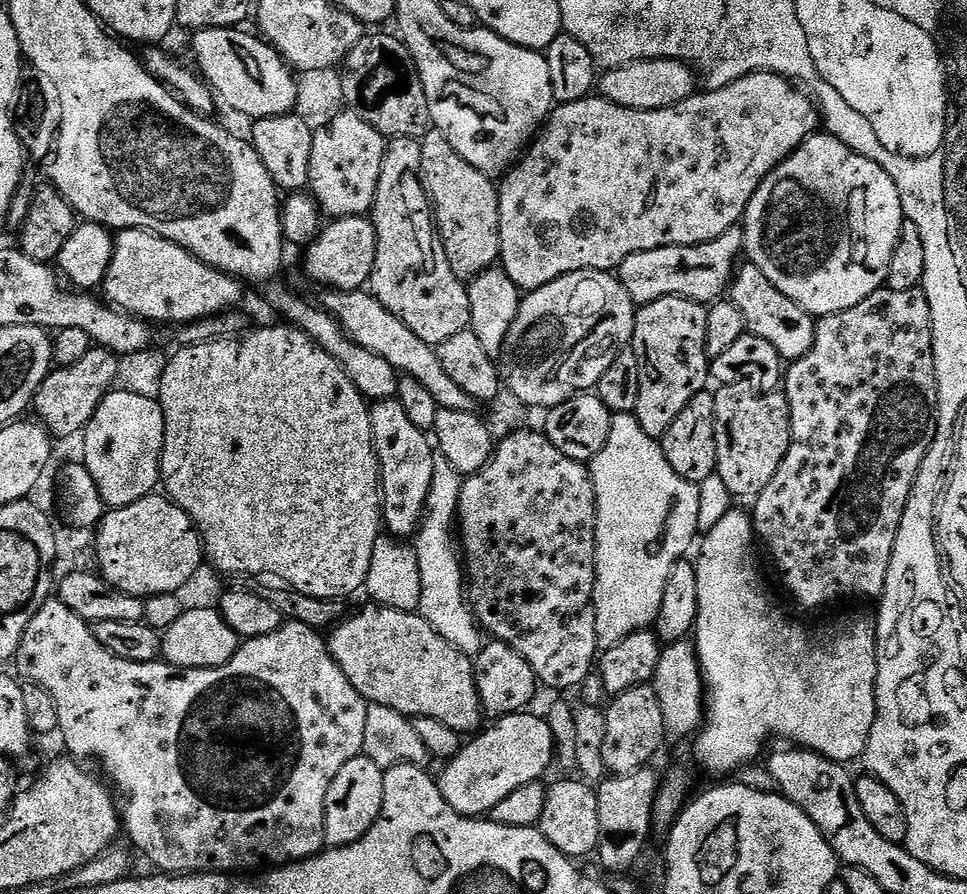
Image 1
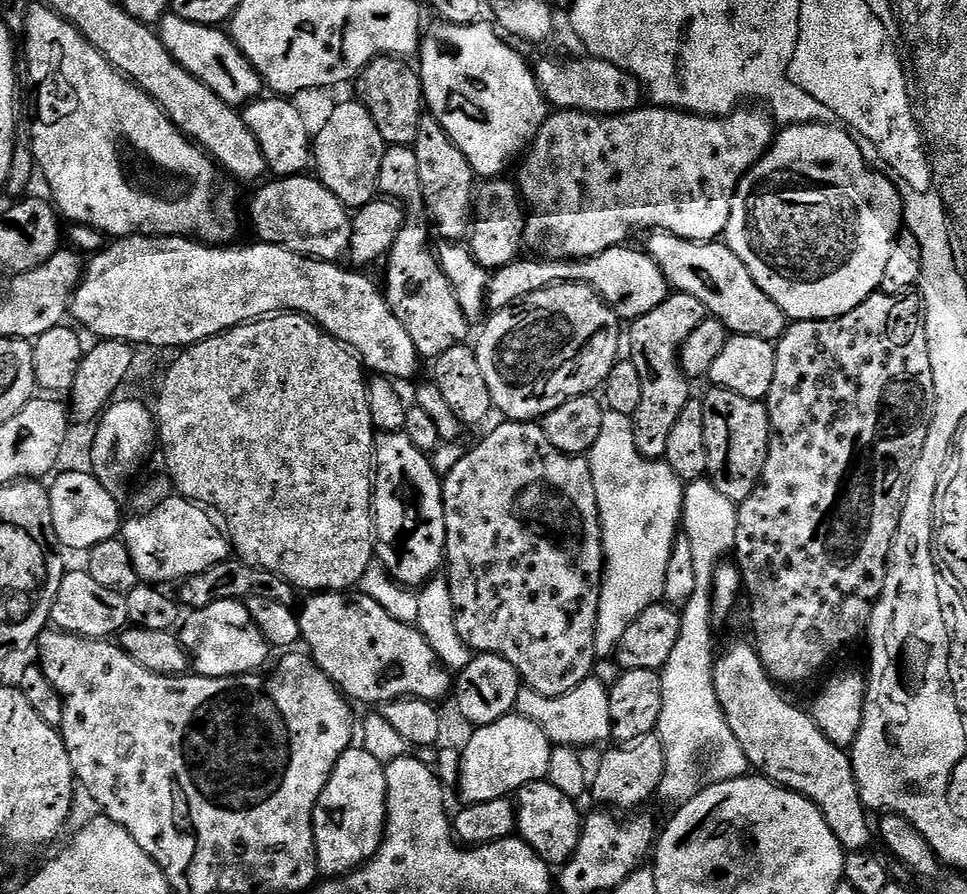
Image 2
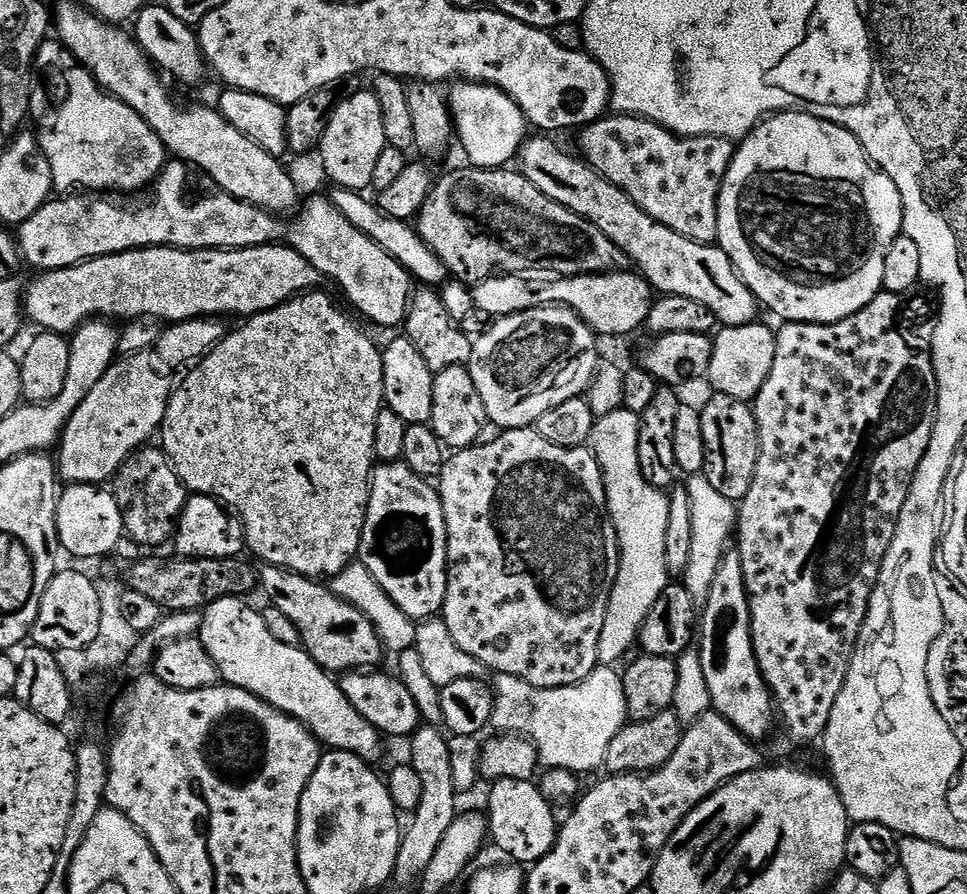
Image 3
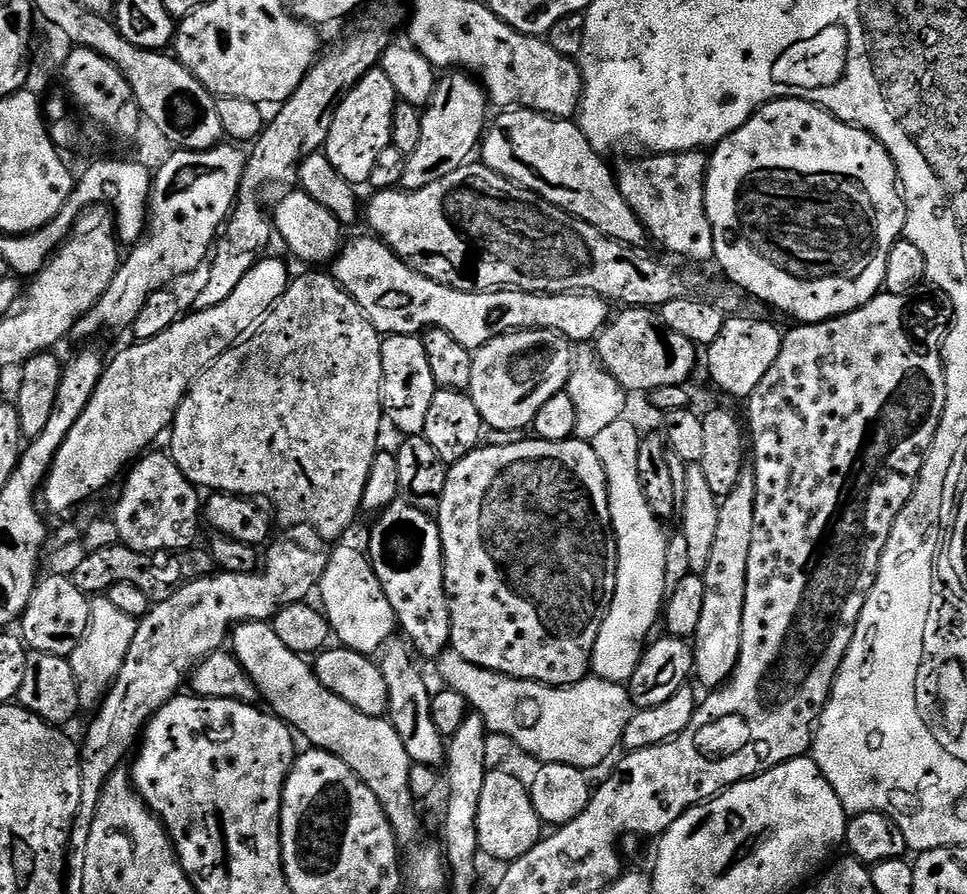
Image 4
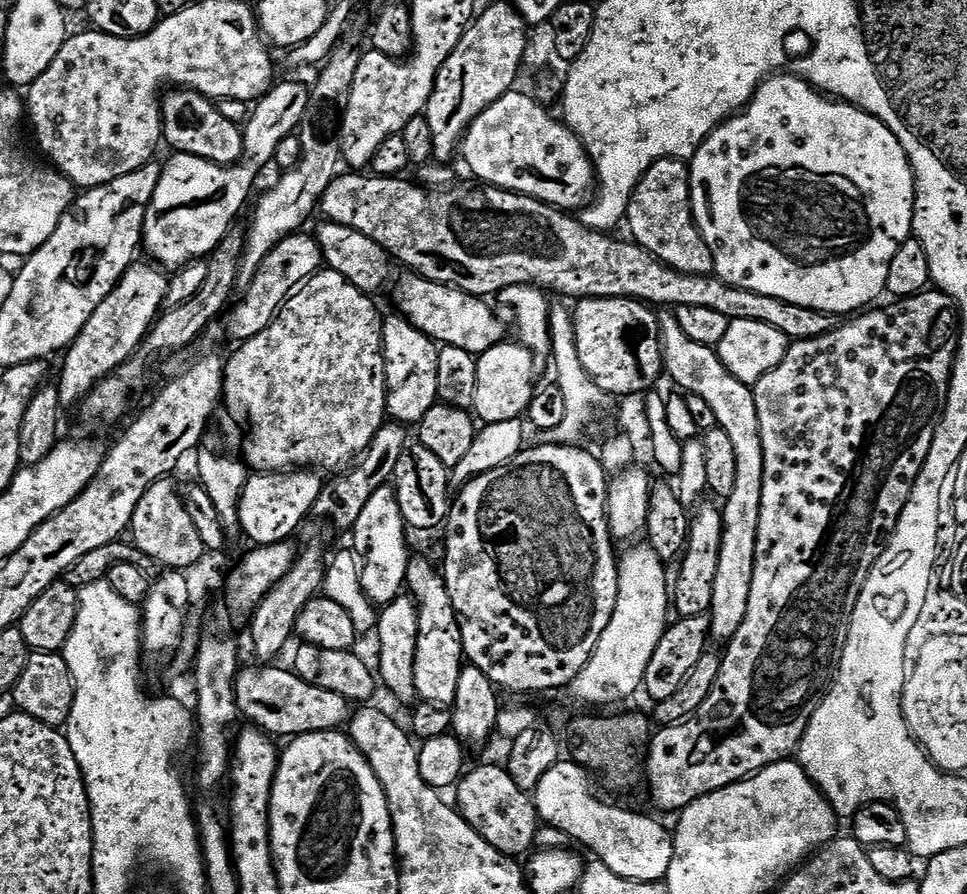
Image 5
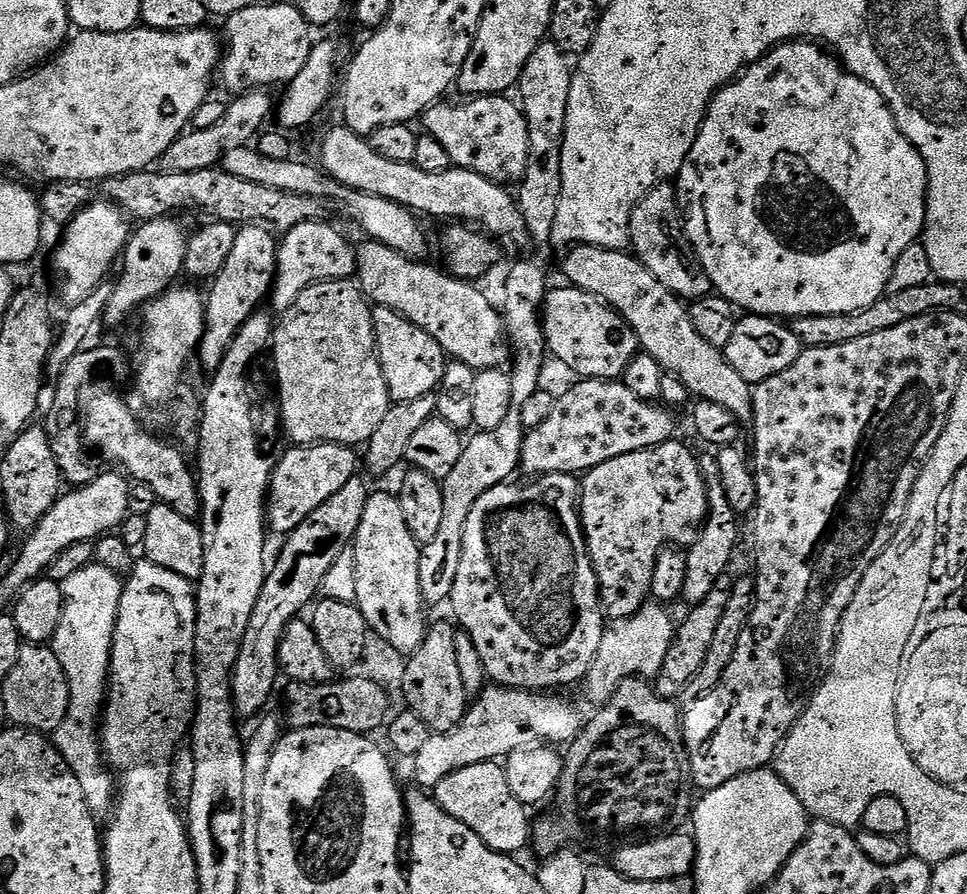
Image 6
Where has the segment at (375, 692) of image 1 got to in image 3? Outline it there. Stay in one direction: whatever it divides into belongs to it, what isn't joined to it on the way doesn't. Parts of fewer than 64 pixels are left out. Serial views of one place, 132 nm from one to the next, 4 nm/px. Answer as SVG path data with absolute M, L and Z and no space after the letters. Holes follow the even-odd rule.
M261 563L258 568L258 584L268 595L267 603L282 610L294 626L298 626L300 644L304 651L318 662L325 672L343 674L353 670L368 670L386 656L386 649L380 643L376 627L350 602L338 598L327 583L311 576L299 576L273 564Z

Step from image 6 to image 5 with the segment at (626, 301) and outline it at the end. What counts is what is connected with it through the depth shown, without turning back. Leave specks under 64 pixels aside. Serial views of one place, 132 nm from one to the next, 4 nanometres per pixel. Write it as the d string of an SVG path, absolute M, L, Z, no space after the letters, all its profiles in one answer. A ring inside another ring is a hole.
M664 310L659 313L660 340L664 350L664 372L685 393L703 398L716 415L716 423L726 430L734 445L734 491L723 501L724 526L722 551L718 558L718 575L714 578L714 602L710 619L713 641L727 642L738 634L738 626L746 618L750 602L750 582L754 582L754 554L758 546L758 518L762 510L762 470L764 451L758 422L758 406L754 406L754 394L747 384L738 382L726 366L722 366L715 348L694 342L678 326L675 315Z

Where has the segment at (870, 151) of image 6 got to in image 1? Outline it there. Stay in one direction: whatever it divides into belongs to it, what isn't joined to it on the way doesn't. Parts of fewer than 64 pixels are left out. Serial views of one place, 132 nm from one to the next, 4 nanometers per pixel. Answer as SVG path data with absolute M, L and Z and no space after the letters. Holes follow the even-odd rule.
M813 134L805 140L800 149L786 157L765 178L762 186L758 186L754 198L750 198L742 221L744 252L751 264L758 266L758 270L762 270L762 274L766 274L766 278L770 278L770 282L774 282L774 286L778 286L778 290L782 290L782 294L786 294L786 298L794 298L794 302L798 302L798 306L802 306L813 318L819 318L838 314L842 310L850 310L854 306L858 306L858 302L870 298L870 294L874 294L879 288L887 285L890 258L894 258L894 246L898 242L900 231L904 229L905 223L904 207L898 186L894 186L890 174L886 174L886 170L882 170L882 166L878 166L878 162L850 150L836 136Z

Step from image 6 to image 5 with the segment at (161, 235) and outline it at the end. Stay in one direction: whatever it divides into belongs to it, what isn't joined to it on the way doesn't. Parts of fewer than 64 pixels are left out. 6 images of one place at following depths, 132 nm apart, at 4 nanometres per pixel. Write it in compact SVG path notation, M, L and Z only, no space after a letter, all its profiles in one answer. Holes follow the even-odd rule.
M137 262L128 267L106 302L90 314L90 322L82 326L82 334L78 334L63 353L64 365L60 368L58 387L60 402L65 409L75 409L99 380L130 359L155 324L166 298L169 277L155 263L147 263Z

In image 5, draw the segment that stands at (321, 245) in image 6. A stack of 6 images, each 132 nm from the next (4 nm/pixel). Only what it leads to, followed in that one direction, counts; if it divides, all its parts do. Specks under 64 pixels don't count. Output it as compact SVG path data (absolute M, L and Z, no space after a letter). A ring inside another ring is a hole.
M304 235L287 236L285 240L278 242L278 246L274 246L274 250L270 250L270 254L266 254L266 262L262 262L262 266L258 266L258 274L254 274L254 278L243 289L244 300L235 301L227 320L229 319L228 332L236 339L236 342L243 342L262 334L262 330L266 330L266 326L270 326L270 322L279 312L281 304L301 284L305 284L312 275L321 271L324 255L315 235Z

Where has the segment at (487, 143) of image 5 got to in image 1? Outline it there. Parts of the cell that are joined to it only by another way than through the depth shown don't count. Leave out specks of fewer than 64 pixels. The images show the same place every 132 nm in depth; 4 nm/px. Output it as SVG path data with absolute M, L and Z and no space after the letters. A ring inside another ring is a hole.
M744 262L739 265L734 279L730 285L730 299L738 310L742 310L745 329L751 335L758 338L766 338L774 350L778 350L781 361L791 362L802 358L814 346L814 334L816 333L816 320L794 298L786 298L758 266L751 262Z

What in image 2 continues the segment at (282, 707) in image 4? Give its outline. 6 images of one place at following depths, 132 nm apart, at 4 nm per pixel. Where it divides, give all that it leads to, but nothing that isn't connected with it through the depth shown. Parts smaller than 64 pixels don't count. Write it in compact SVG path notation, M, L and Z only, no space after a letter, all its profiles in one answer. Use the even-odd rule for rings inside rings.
M239 599L214 602L205 608L189 611L178 628L180 645L188 651L188 659L195 675L210 678L247 676L261 671L268 660L268 639L250 618L247 603Z

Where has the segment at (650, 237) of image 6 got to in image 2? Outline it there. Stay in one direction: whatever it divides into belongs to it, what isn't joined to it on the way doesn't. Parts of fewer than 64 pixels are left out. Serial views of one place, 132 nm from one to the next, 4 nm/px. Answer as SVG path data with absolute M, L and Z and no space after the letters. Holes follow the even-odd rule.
M641 106L632 112L621 112L618 116L594 116L591 112L569 112L556 110L549 115L543 126L538 130L523 157L524 165L520 168L518 187L521 197L530 209L526 220L526 240L529 245L537 248L541 257L550 260L589 260L592 256L602 254L611 248L627 245L632 232L643 233L645 230L657 232L672 232L683 240L699 240L701 242L716 242L721 239L730 222L730 206L734 202L736 187L740 180L752 167L764 157L764 153L772 147L774 120L763 107L740 106L729 116L698 116L695 112L681 112L675 108L659 106Z

